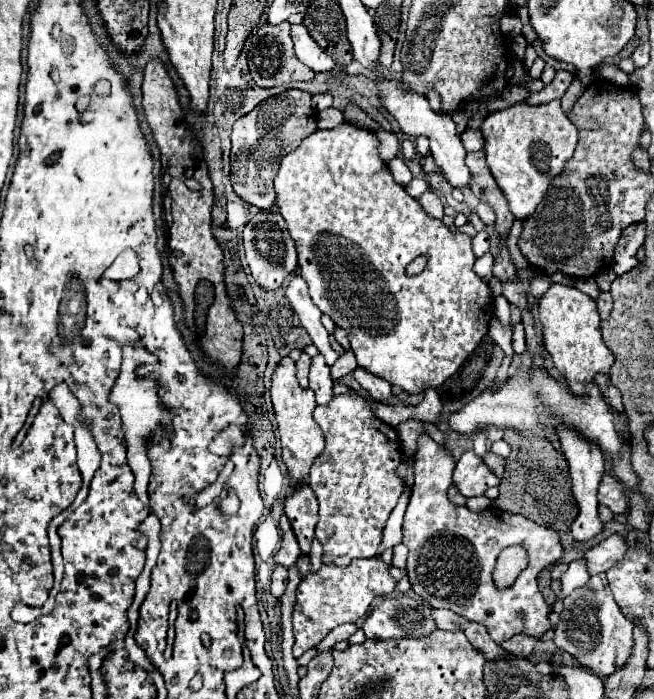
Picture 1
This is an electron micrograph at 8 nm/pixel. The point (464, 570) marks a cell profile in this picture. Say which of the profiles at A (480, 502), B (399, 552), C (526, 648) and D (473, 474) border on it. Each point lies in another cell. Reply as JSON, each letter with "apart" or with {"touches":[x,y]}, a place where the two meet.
{"A":{"touches":[477,511]},"B":{"touches":[407,554]},"C":{"touches":[520,633]},"D":{"touches":[451,474]}}

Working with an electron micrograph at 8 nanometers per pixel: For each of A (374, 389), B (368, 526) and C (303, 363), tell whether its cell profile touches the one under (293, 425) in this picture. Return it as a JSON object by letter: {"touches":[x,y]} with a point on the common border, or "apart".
{"A":"apart","B":{"touches":[324,441]},"C":{"touches":[297,378]}}

